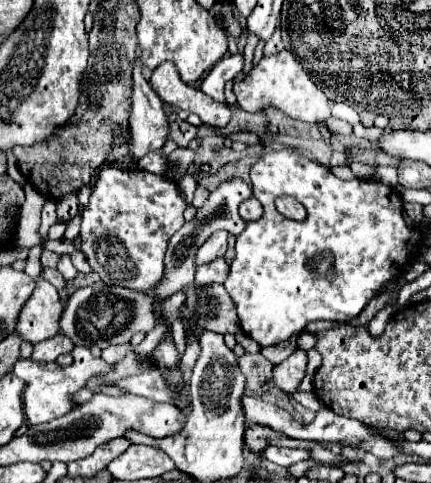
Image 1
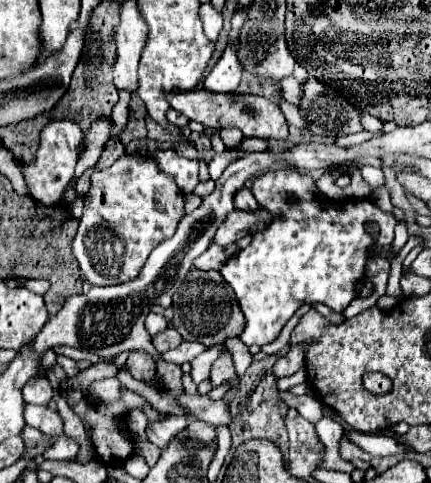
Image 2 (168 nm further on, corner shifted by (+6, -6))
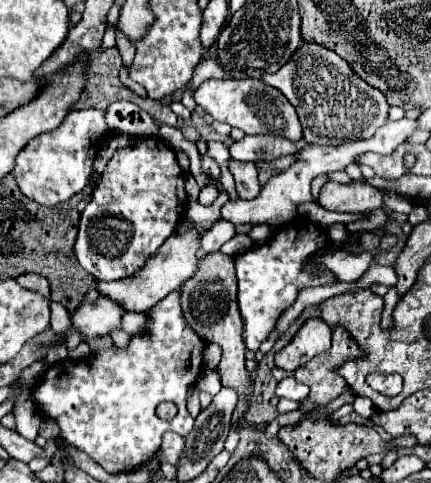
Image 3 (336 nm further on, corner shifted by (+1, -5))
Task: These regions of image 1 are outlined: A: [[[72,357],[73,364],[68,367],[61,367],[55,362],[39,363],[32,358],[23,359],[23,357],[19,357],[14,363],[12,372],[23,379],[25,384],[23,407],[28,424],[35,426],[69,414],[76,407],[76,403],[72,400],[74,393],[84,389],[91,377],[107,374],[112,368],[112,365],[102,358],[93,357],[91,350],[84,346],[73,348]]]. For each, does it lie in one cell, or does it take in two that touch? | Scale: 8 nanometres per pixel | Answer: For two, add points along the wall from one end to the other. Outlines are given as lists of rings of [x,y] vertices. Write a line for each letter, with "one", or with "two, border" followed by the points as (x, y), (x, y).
A: one

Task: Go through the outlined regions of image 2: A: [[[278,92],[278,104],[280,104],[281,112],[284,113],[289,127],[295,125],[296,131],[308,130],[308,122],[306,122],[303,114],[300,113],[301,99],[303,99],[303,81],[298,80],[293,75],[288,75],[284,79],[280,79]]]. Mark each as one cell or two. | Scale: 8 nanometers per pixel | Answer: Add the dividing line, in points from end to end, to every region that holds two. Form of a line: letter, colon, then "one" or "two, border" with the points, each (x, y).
A: two, border (281, 91), (281, 95), (299, 110)

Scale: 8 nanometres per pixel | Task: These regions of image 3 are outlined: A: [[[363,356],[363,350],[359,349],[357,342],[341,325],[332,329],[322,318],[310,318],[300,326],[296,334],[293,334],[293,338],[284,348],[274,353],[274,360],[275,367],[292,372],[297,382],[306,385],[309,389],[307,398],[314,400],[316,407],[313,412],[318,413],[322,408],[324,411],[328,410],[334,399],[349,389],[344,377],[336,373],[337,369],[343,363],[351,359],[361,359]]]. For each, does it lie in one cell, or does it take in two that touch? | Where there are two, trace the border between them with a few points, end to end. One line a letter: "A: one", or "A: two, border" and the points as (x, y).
A: two, border (333, 329), (330, 346), (325, 351), (306, 361), (293, 373)

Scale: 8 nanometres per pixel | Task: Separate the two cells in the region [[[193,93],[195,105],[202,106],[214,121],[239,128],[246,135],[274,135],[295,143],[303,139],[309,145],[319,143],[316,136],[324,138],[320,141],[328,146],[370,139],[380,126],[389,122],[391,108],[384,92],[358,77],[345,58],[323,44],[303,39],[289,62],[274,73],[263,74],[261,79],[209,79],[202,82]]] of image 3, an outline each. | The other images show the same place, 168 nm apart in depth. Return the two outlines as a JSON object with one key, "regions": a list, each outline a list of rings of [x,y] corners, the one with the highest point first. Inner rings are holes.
{"regions":[[[[303,40],[286,65],[274,73],[263,74],[265,84],[278,88],[294,106],[303,129],[303,140],[317,145],[316,136],[328,146],[372,138],[380,126],[389,122],[391,105],[384,92],[358,77],[345,58],[317,42]]],[[[209,79],[193,93],[195,105],[202,106],[214,121],[239,128],[246,135],[274,135],[295,143],[303,139],[303,129],[294,106],[278,88],[265,84],[262,79]]]]}

